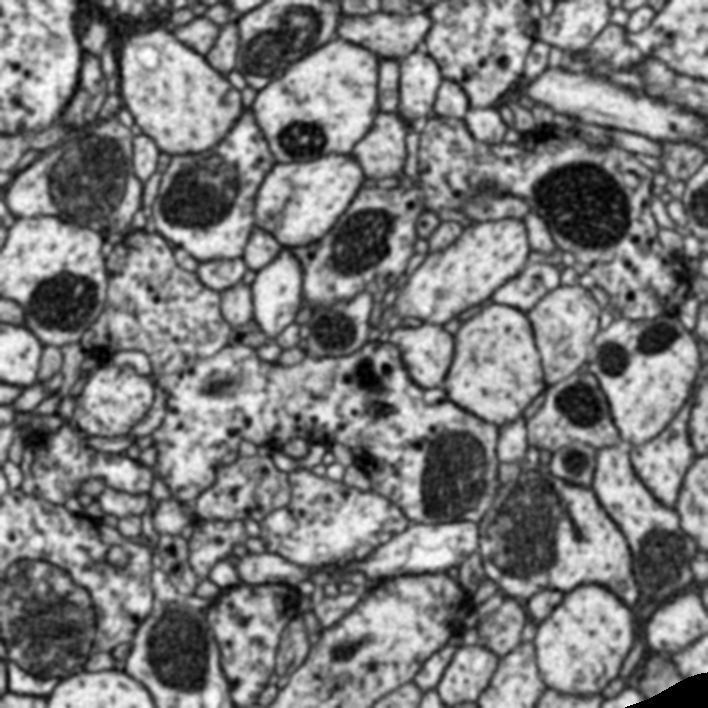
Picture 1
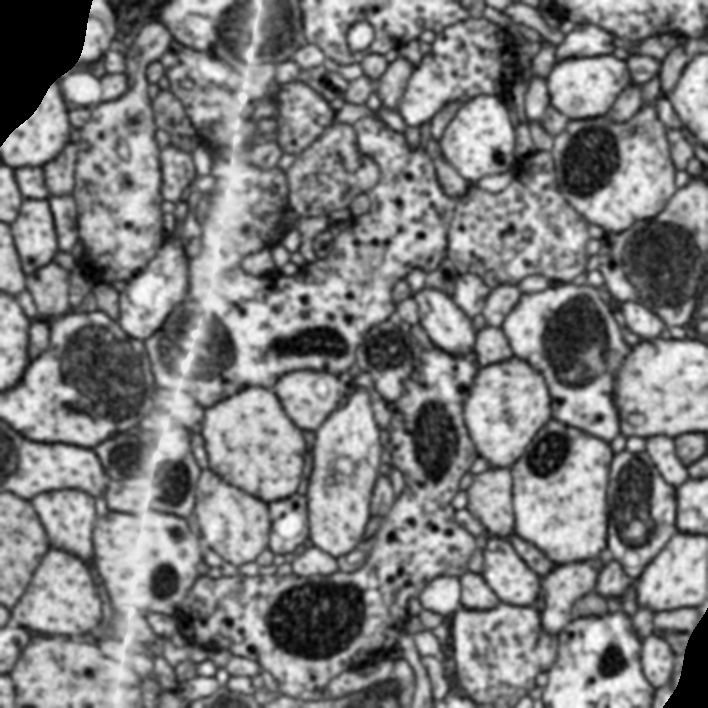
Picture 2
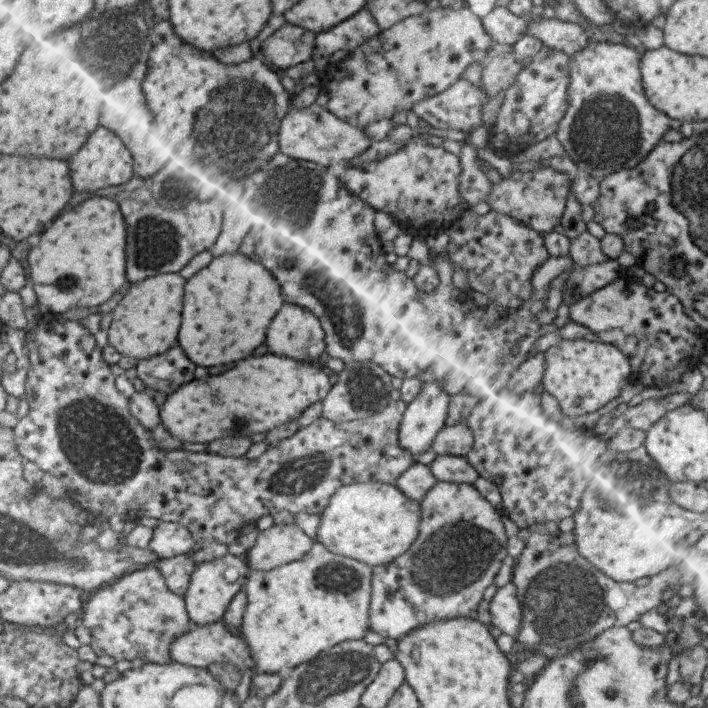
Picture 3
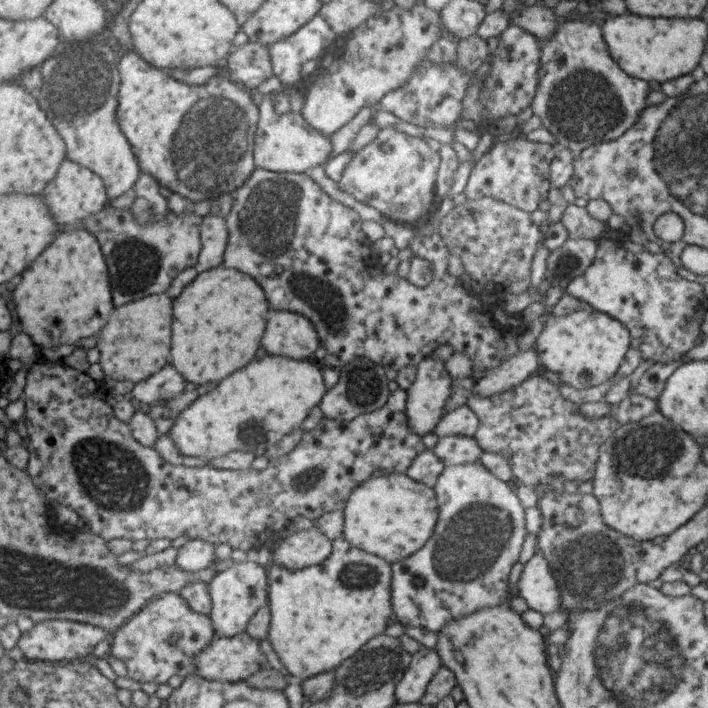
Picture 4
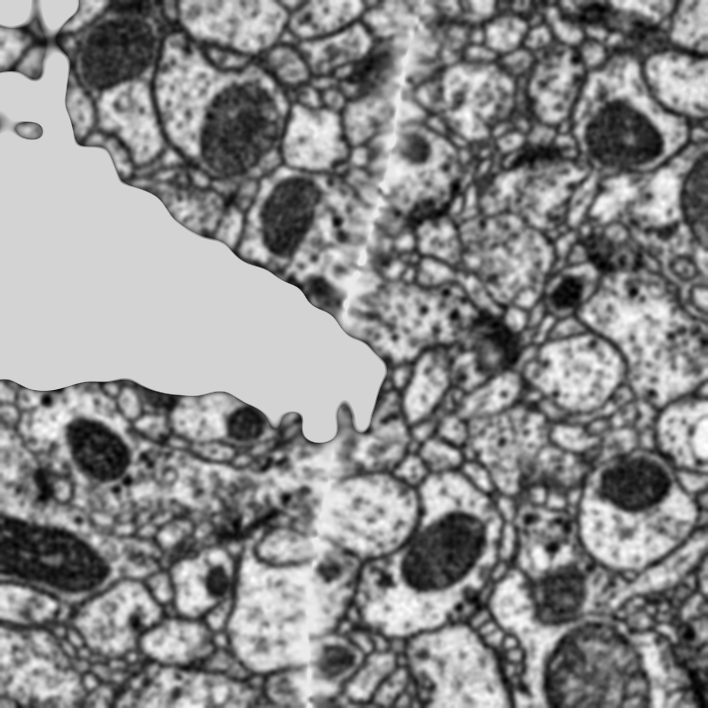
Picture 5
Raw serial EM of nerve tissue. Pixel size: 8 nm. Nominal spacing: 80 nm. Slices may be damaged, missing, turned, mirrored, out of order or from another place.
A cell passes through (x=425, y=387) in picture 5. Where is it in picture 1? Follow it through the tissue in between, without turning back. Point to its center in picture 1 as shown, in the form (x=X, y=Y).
(x=273, y=295)

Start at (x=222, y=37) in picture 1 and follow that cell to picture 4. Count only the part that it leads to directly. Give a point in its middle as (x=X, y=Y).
(x=425, y=664)

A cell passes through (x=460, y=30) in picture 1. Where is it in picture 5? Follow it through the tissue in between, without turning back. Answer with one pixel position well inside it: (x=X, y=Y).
(x=111, y=626)

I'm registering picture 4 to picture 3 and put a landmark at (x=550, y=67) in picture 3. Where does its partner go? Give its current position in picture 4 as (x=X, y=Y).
(x=515, y=47)

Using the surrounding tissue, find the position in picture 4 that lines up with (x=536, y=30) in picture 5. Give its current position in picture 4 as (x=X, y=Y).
(x=491, y=15)

